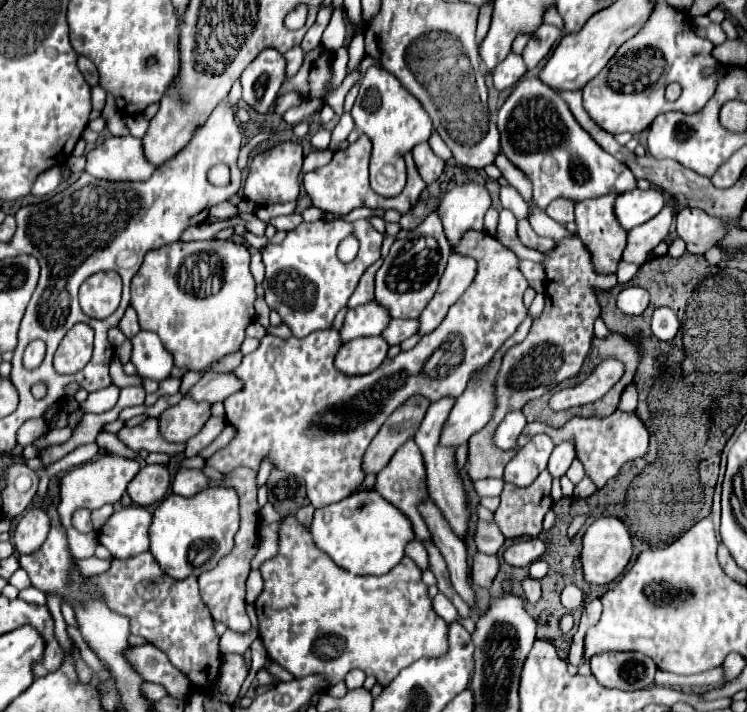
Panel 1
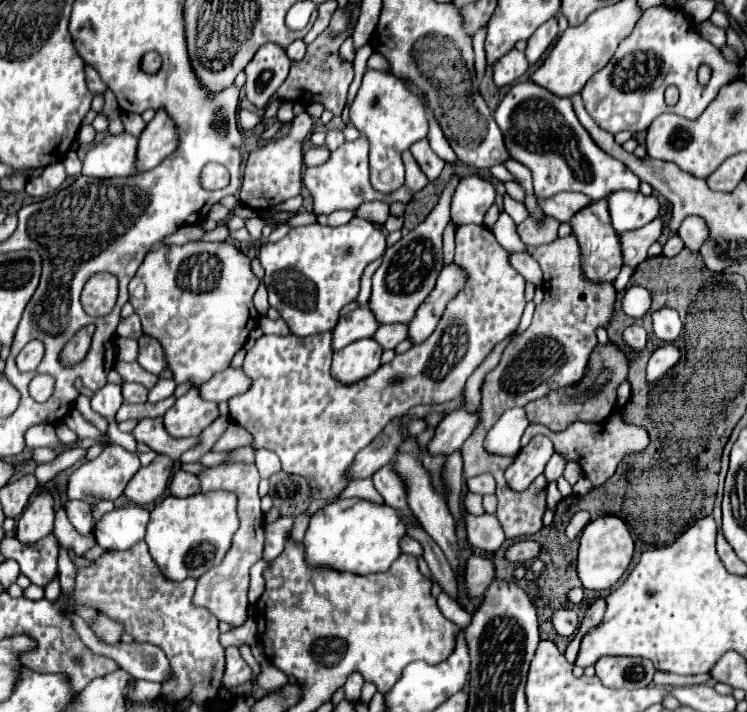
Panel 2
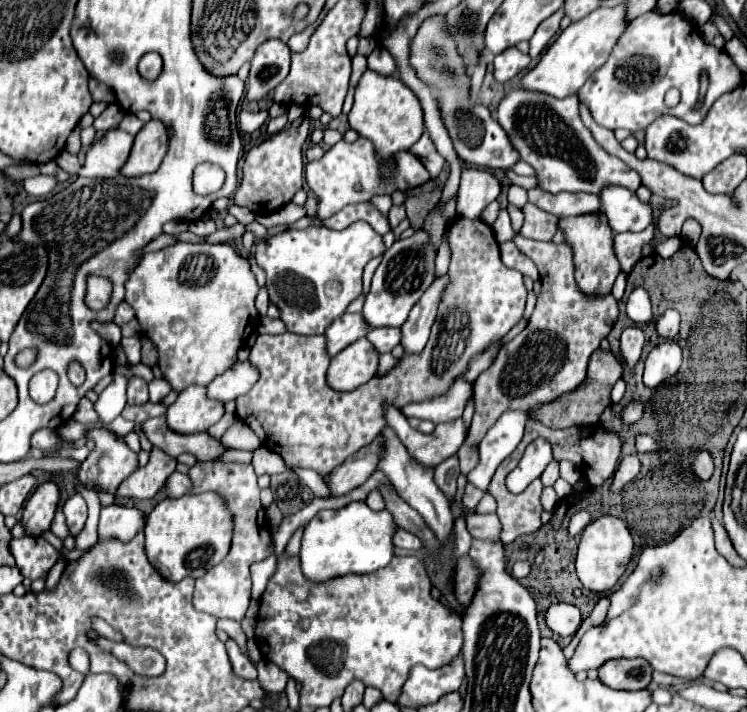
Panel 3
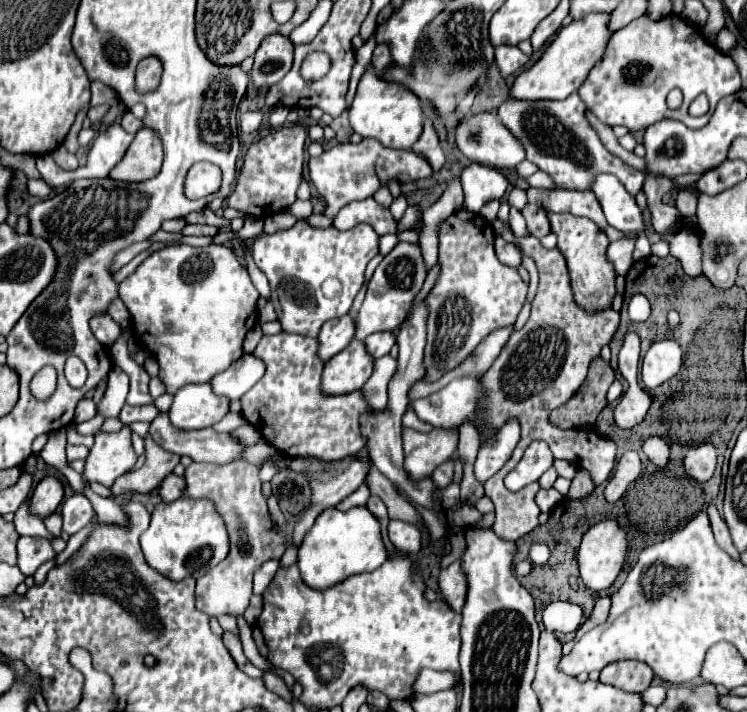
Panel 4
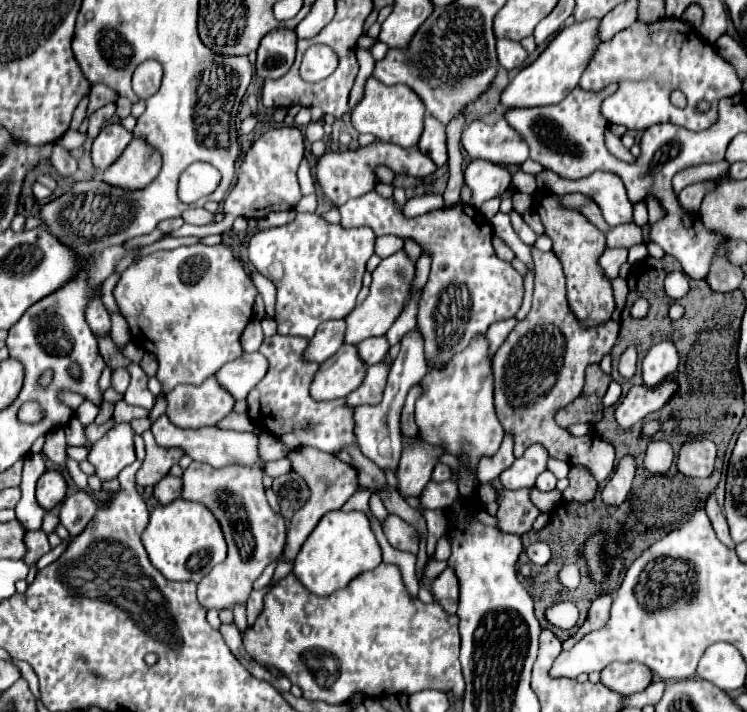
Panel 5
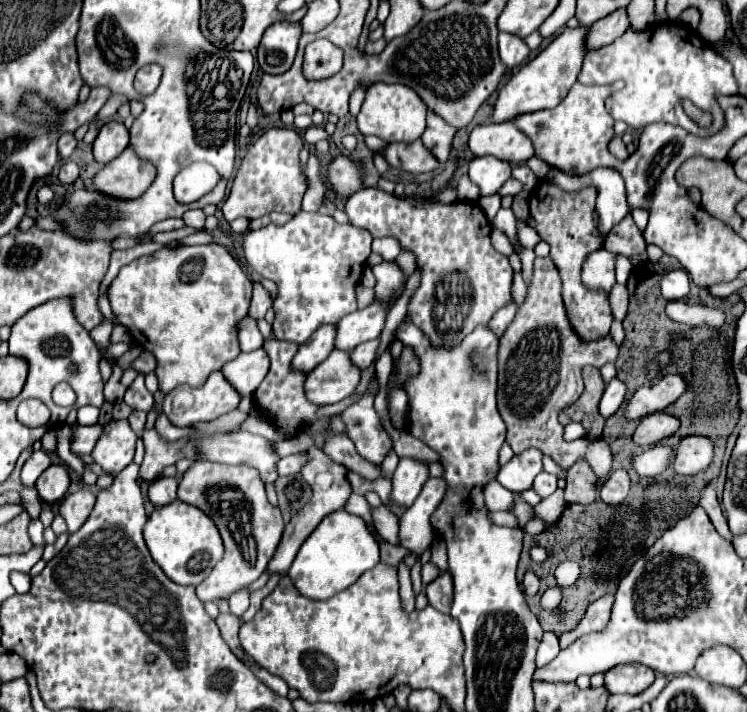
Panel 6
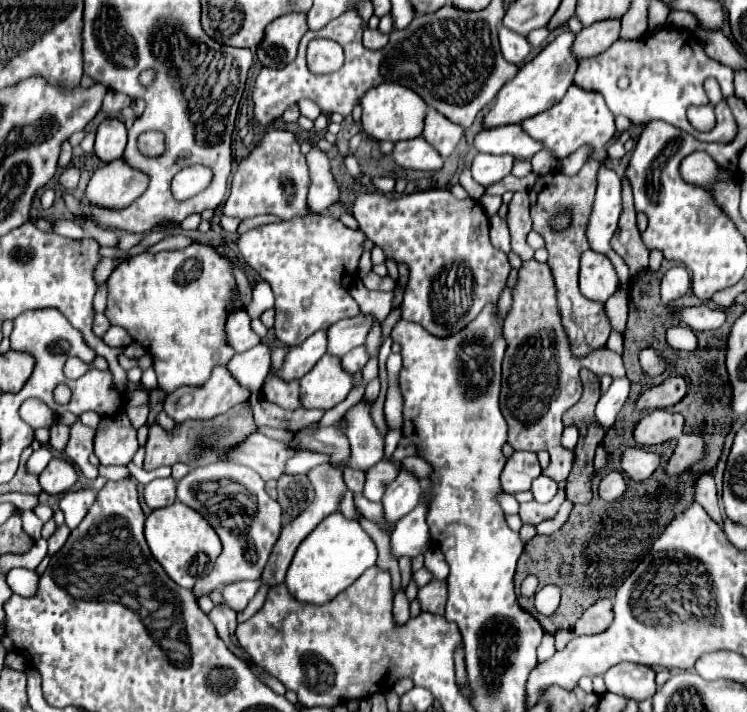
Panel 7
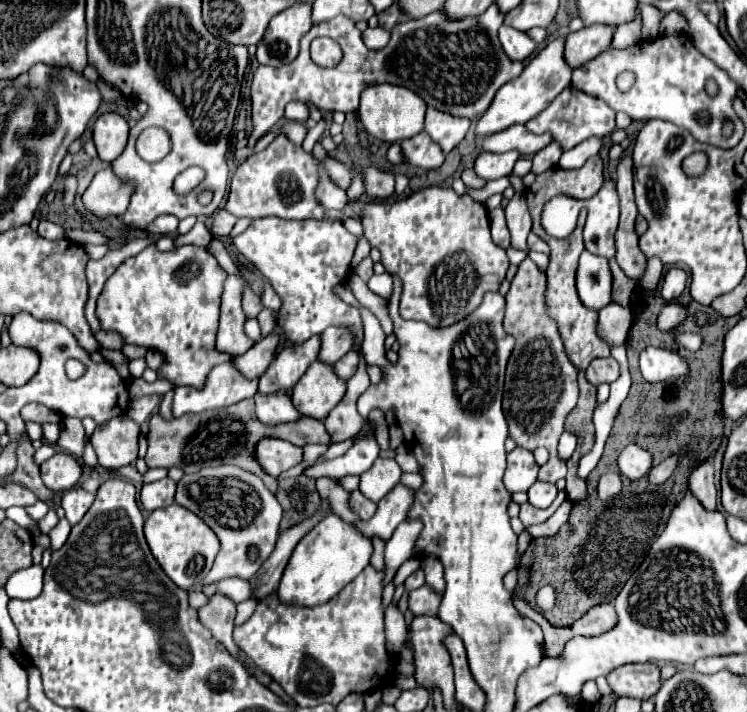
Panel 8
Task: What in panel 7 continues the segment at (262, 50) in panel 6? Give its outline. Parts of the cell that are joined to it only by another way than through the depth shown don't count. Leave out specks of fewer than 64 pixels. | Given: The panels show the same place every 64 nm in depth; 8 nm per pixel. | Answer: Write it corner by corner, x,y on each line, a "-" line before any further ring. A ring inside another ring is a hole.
286,14
270,22
256,52
260,64
266,68
286,68
296,58
300,38
306,30
306,14

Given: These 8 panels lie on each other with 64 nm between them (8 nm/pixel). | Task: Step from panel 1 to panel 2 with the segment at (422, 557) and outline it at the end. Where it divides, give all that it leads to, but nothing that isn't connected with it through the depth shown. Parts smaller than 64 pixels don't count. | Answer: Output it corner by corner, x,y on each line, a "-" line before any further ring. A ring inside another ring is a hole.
406,536
406,540
402,540
400,548
402,548
404,554
410,554
410,556
414,556
414,558
422,558
422,554
424,554
420,542
416,542
416,540
410,538
410,536

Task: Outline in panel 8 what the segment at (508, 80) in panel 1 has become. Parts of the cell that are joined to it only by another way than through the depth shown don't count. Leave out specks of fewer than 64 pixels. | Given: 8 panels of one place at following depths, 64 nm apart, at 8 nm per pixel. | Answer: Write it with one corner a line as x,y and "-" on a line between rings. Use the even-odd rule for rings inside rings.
502,26
500,28
500,42
502,42
502,48
506,52
506,56
510,60
518,60
518,62
524,62
536,48
536,44
532,42
532,38
524,32
516,32
516,28
510,28
510,26

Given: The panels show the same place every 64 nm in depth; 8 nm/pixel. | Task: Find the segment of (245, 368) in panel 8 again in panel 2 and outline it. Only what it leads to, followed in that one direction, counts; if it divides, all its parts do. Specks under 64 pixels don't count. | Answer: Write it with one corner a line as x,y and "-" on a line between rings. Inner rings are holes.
226,368
224,372
216,372
208,382
198,386
198,392
204,400
222,402
236,394
246,392
250,386
250,378
240,368

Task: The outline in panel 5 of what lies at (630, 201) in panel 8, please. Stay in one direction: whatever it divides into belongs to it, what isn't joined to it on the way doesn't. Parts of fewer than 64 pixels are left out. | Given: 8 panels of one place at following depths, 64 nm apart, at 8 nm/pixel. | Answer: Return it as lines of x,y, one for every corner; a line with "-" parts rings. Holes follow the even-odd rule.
622,224
622,226
614,226
606,232
606,246
608,248
630,248
634,244
644,242
642,230
636,224

